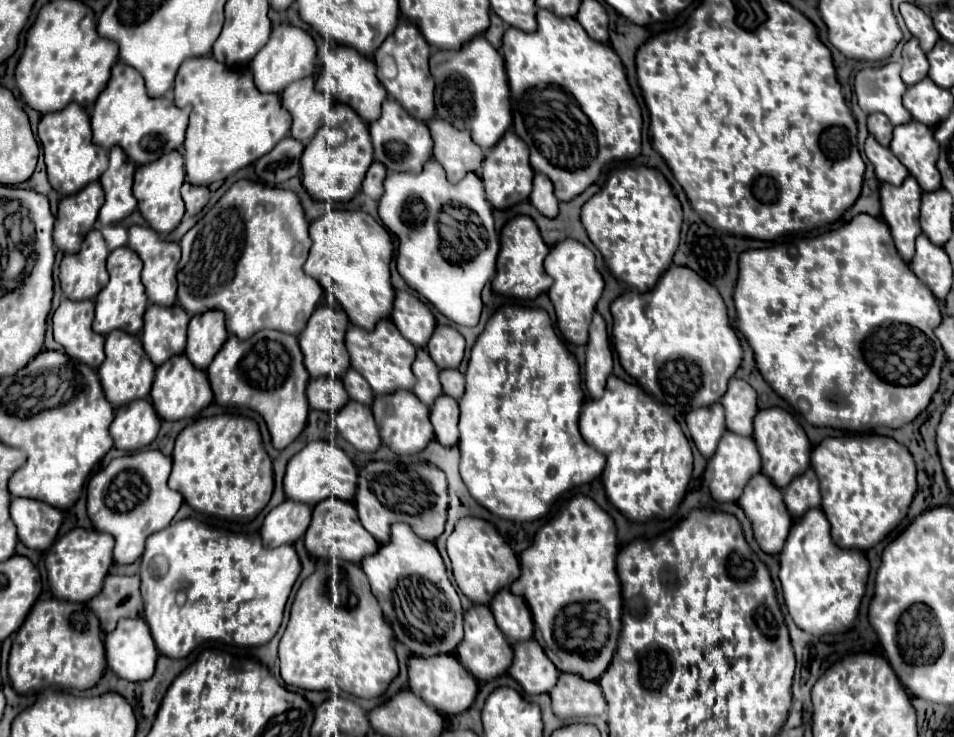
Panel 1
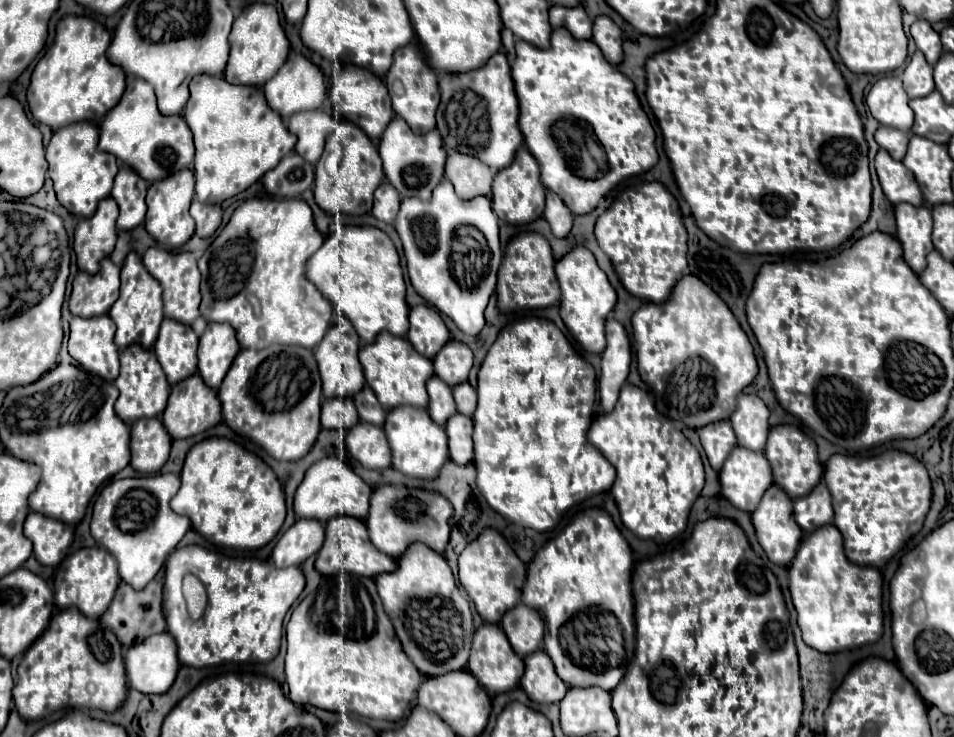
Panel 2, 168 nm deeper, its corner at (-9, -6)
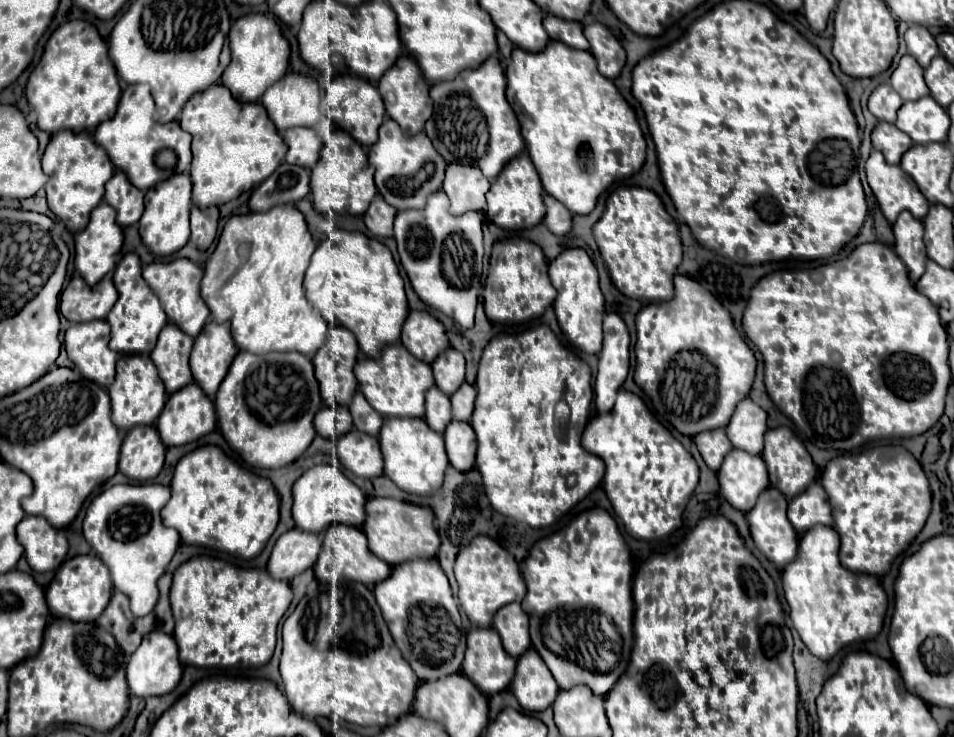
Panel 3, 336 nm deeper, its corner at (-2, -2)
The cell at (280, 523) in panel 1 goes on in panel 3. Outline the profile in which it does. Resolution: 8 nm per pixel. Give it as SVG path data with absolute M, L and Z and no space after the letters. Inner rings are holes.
M298 527L286 531L274 543L268 559L268 573L274 579L290 581L294 575L312 567L322 549L322 541L316 533L300 531Z

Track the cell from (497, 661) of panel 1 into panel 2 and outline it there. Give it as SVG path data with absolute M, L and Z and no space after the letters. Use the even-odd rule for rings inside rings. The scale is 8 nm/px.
M483 623L473 635L469 671L479 679L479 683L491 695L499 695L499 693L511 691L511 689L515 689L519 685L519 679L523 675L523 659L517 657L515 651L511 651L511 645L507 643L507 637L503 635L503 629L499 625Z

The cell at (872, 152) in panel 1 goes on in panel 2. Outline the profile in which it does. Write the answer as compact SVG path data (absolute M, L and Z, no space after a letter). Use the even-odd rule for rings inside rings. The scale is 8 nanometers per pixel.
M879 149L875 157L875 171L885 197L893 205L911 203L915 207L921 207L925 203L923 193L915 183L915 177L911 175L911 171L907 171L907 167L901 161L891 159L891 155L885 149Z

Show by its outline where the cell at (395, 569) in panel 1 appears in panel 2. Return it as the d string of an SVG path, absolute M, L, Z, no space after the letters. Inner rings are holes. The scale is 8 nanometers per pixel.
M415 543L403 559L397 559L397 571L375 577L375 583L407 657L423 675L439 677L465 669L475 627L471 607L459 593L443 555L435 555L423 543Z

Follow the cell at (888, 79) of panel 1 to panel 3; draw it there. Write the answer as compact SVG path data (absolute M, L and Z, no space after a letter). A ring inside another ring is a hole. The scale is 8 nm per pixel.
M882 83L878 85L870 97L868 97L868 109L870 113L878 119L878 121L886 121L886 123L896 123L896 115L902 107L902 99L900 95L888 85Z

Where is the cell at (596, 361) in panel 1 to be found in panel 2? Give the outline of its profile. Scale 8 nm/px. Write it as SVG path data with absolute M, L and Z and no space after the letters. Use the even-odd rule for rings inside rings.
M607 319L605 333L607 333L607 347L601 355L603 361L599 377L599 403L605 413L611 413L619 399L621 385L629 375L633 355L629 335L619 321Z

